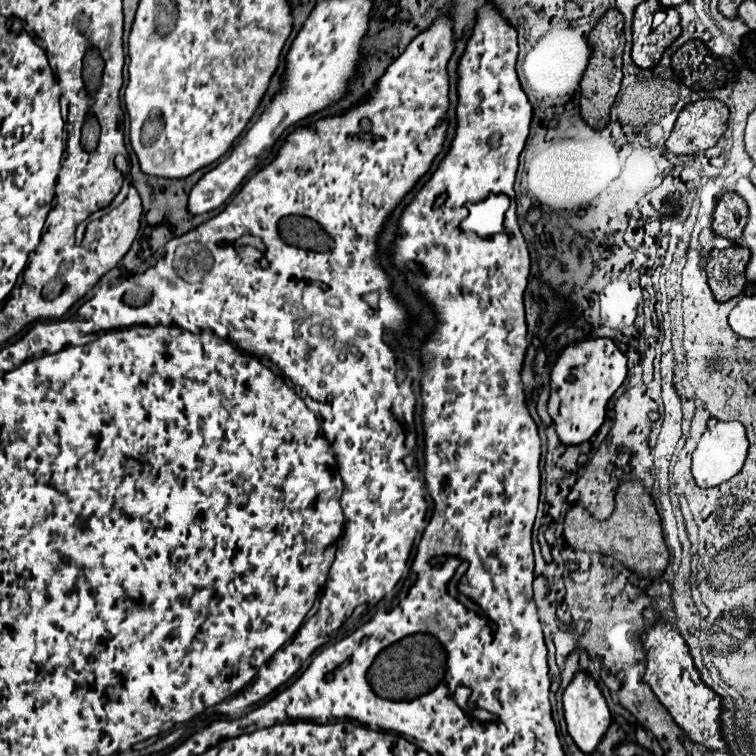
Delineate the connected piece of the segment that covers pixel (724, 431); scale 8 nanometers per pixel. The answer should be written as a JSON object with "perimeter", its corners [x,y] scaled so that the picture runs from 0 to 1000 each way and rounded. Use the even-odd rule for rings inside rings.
{"perimeter":[[[939,554],[931,575],[923,583],[921,597],[915,599],[915,628],[921,634],[921,642],[929,647],[939,647],[968,634],[981,620],[987,610],[987,599],[989,599],[989,578],[981,560],[976,557],[958,560]]]}

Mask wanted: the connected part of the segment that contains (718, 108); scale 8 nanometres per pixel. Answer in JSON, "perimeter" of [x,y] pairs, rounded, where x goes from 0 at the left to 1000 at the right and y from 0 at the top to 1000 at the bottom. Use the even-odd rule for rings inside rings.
{"perimeter":[[[929,131],[907,139],[889,171],[884,197],[892,205],[918,205],[947,192],[958,179],[963,142],[947,131]]]}

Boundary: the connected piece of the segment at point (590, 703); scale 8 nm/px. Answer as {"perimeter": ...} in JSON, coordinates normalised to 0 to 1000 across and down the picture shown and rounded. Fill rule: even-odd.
{"perimeter":[[[765,890],[759,901],[751,906],[743,927],[746,927],[746,948],[749,948],[749,959],[751,959],[751,970],[757,980],[765,985],[770,996],[783,999],[807,959],[807,940],[804,940],[799,919],[794,917],[783,896],[778,896],[775,890]]]}

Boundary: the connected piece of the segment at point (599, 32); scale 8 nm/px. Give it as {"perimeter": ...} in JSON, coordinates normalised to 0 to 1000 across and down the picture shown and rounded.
{"perimeter":[[[804,12],[794,28],[786,33],[783,46],[778,49],[783,75],[778,91],[770,102],[770,131],[767,131],[767,152],[783,168],[799,168],[807,157],[807,142],[812,136],[815,123],[820,120],[823,107],[823,65],[825,65],[825,22],[815,17],[815,12]]]}

